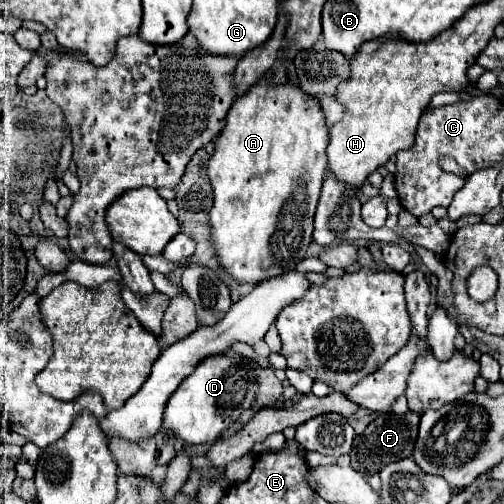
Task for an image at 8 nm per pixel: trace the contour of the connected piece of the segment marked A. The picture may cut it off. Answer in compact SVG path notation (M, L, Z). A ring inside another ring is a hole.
M262 77L256 87L238 97L230 107L226 127L216 141L214 155L206 169L214 193L214 205L208 213L210 241L220 267L238 283L260 283L272 275L294 271L306 257L312 241L312 219L328 165L328 127L314 97L304 95L304 91L292 83L272 87L272 83L264 83L264 79L268 77Z

